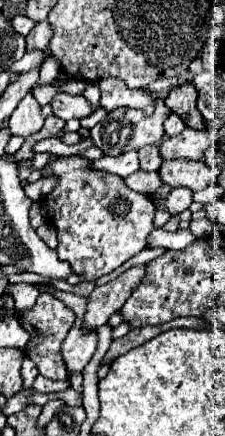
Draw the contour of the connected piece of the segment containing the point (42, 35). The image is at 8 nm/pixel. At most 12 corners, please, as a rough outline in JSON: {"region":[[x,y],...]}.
{"region":[[37,22],[27,36],[27,50],[49,54],[53,28],[49,22]]}

